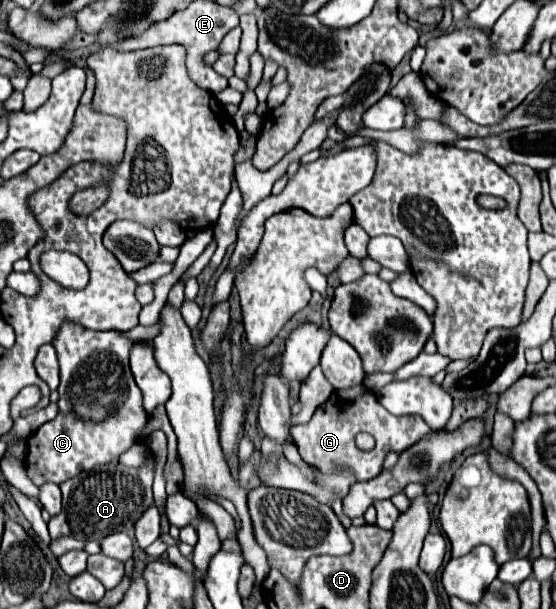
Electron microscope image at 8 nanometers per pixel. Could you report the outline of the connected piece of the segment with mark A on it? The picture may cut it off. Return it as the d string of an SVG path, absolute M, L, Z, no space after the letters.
M118 462L108 466L96 466L80 476L60 484L62 488L62 512L50 520L50 536L72 536L78 540L102 540L112 532L134 534L134 522L154 504L152 498L154 464L146 468L128 468Z

